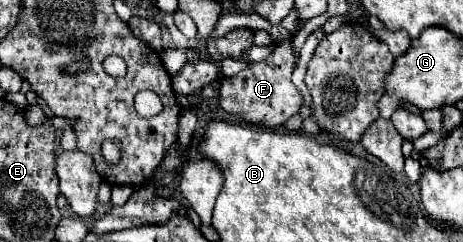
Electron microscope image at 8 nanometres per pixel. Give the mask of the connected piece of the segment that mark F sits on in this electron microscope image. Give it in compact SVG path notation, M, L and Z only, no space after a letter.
M279 43L269 59L261 63L251 63L237 75L221 79L221 87L219 87L221 109L259 127L279 127L289 117L297 115L303 105L303 99L299 89L291 83L291 73L297 59L291 47L293 47L291 43Z

